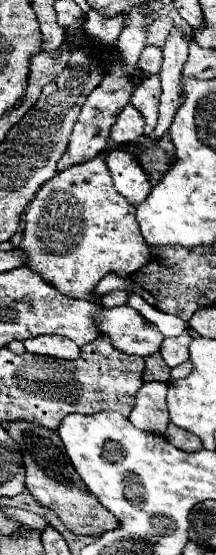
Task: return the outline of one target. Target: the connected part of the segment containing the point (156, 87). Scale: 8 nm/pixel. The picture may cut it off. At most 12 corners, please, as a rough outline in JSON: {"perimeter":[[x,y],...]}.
{"perimeter":[[144,78],[132,94],[132,106],[144,114],[144,134],[158,120],[160,78]]}

